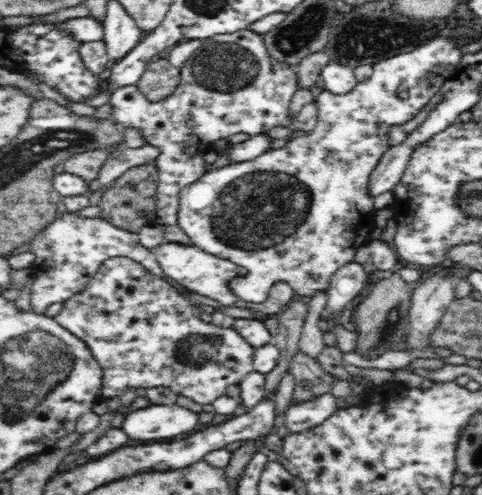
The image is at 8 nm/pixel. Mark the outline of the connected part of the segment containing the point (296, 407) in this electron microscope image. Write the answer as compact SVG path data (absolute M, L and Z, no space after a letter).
M327 392L310 400L290 403L283 412L283 425L291 433L304 433L322 424L337 410L336 397Z

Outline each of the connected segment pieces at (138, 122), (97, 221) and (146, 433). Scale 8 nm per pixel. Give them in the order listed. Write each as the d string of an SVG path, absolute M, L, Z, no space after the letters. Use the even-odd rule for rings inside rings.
M244 29L227 35L214 35L201 39L200 46L188 57L181 68L181 75L176 90L158 102L150 102L140 92L137 85L122 86L110 95L109 104L114 110L110 120L123 128L136 128L144 134L146 145L160 151L156 158L159 173L159 186L156 193L156 225L176 226L178 222L179 196L184 188L200 180L207 174L203 156L206 150L222 138L229 139L235 134L248 134L250 137L266 133L271 128L292 128L293 118L289 112L292 97L298 88L296 66L272 59L268 53L262 35Z
M66 212L61 218L54 219L46 225L46 228L33 237L30 252L36 256L36 260L30 266L31 274L33 275L30 300L32 311L36 314L45 314L50 304L55 302L63 303L65 300L72 298L76 293L82 292L85 284L98 272L104 260L125 257L143 264L144 268L147 268L154 276L159 276L160 278L167 277L159 265L155 253L140 243L138 233L118 228L101 217L87 218L72 212Z
M178 404L154 405L125 415L121 429L134 440L170 440L191 434L198 426L198 413Z

